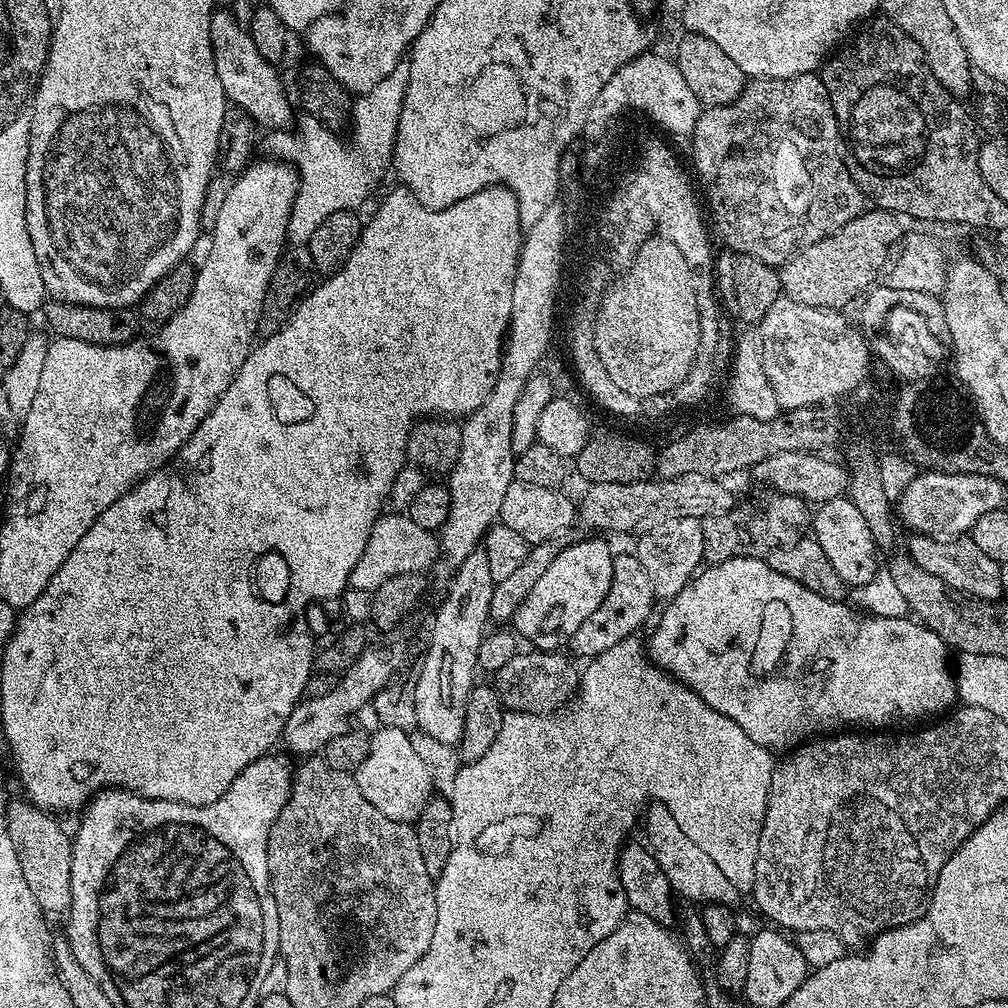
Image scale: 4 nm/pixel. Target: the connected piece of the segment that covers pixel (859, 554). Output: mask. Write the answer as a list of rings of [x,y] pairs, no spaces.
[[[839,496],[819,505],[811,517],[810,532],[818,546],[822,546],[826,558],[830,558],[834,570],[842,577],[842,582],[848,584],[849,589],[860,587],[874,578],[878,569],[876,563],[878,549],[874,538],[871,537],[866,519],[862,518],[861,511],[849,498]]]

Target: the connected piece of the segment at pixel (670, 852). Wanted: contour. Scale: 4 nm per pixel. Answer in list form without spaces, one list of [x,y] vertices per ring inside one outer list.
[[[649,803],[642,816],[642,828],[643,824],[646,847],[652,853],[654,862],[662,866],[662,874],[666,874],[666,882],[670,882],[677,897],[684,896],[680,898],[697,906],[736,906],[742,900],[742,893],[736,889],[734,882],[730,882],[730,878],[726,878],[726,874],[722,874],[707,848],[694,842],[694,838],[690,838],[688,832],[678,826],[678,818],[674,818],[674,814],[665,804]]]

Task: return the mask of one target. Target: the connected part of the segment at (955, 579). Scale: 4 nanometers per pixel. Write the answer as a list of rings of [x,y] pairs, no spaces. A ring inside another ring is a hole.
[[[912,534],[909,537],[907,555],[912,556],[914,562],[922,566],[922,570],[934,574],[934,578],[942,578],[946,586],[964,593],[969,598],[985,602],[996,602],[1003,597],[1000,596],[1004,592],[1004,576],[1000,573],[1003,572],[1002,566],[994,558],[989,558],[979,546],[974,546],[972,539],[935,540],[919,534]]]

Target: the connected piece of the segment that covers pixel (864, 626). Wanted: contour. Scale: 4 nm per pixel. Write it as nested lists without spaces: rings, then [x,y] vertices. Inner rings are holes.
[[[743,556],[705,567],[692,577],[692,581],[677,596],[667,601],[665,608],[668,609],[661,614],[652,637],[646,640],[646,652],[652,663],[669,676],[675,676],[690,691],[698,693],[709,706],[718,710],[718,714],[742,726],[742,730],[746,730],[746,734],[759,748],[767,748],[773,754],[795,750],[813,738],[820,738],[825,734],[840,734],[845,730],[892,730],[895,729],[892,728],[895,724],[908,724],[911,720],[924,720],[927,716],[939,717],[947,713],[958,700],[954,668],[951,663],[948,665],[950,649],[942,638],[938,638],[938,634],[934,634],[934,630],[930,630],[915,618],[861,614],[847,603],[822,598],[814,594],[814,590],[806,590],[806,586],[798,586],[798,582],[778,574],[778,570],[771,568],[764,558]]]

